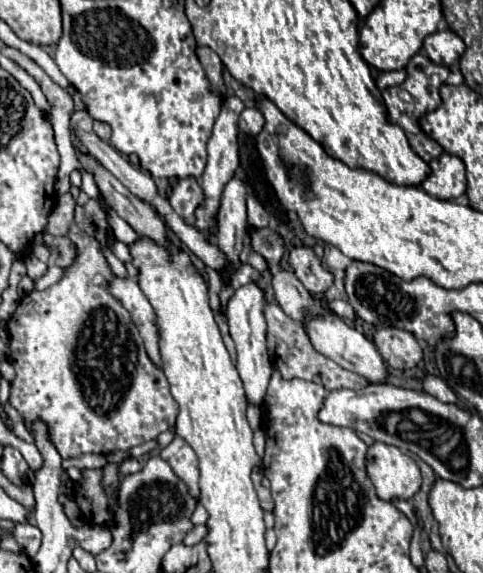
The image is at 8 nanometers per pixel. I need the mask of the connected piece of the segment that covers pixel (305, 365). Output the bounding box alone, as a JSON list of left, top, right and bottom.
[265,303,367,389]

